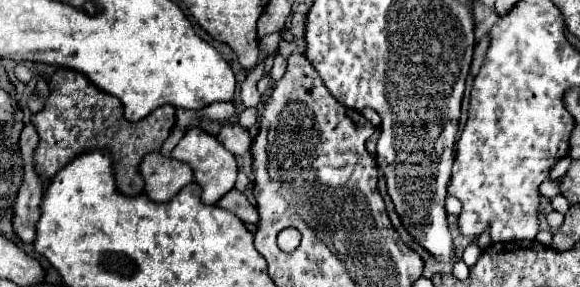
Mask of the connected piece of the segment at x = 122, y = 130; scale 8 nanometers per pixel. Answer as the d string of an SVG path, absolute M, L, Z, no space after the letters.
M57 68L51 78L51 94L45 102L45 108L33 114L31 122L37 128L39 144L33 152L33 166L39 178L49 182L63 166L85 152L93 150L107 150L113 162L115 172L115 186L117 192L123 196L139 196L143 192L143 178L139 174L139 164L145 154L157 152L157 148L165 142L169 132L175 126L175 108L165 104L151 112L147 118L141 120L141 134L137 124L127 122L123 118L121 102L93 86L83 74Z

